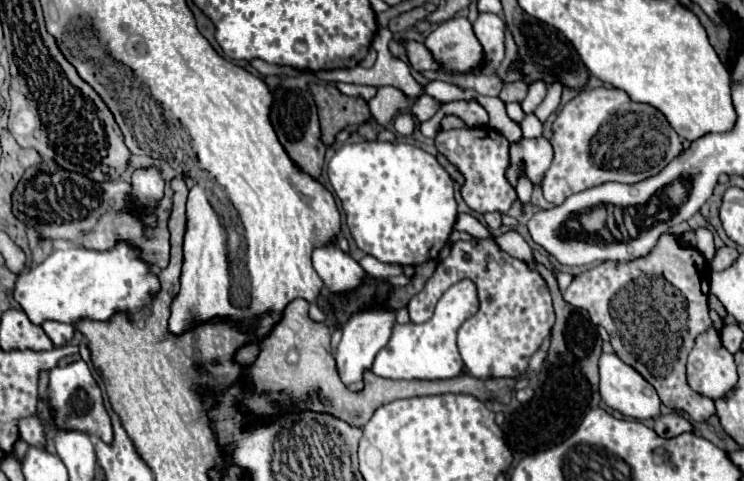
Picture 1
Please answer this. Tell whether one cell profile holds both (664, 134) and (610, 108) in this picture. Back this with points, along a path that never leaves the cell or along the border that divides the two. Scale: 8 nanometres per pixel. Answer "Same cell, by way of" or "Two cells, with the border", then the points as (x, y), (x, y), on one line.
Same cell, by way of (640, 108)

